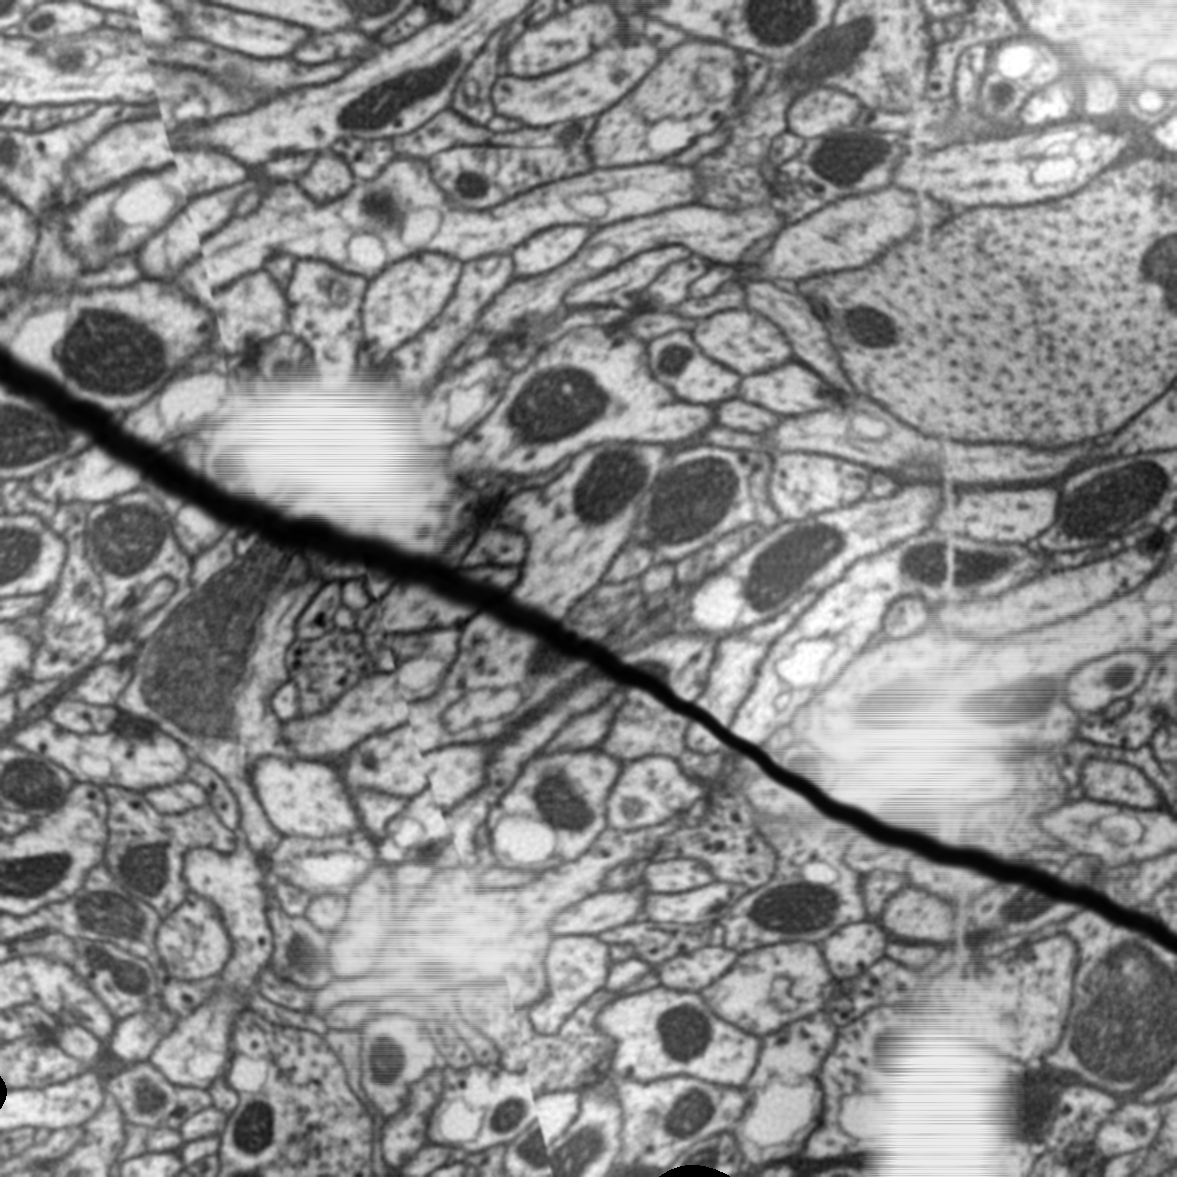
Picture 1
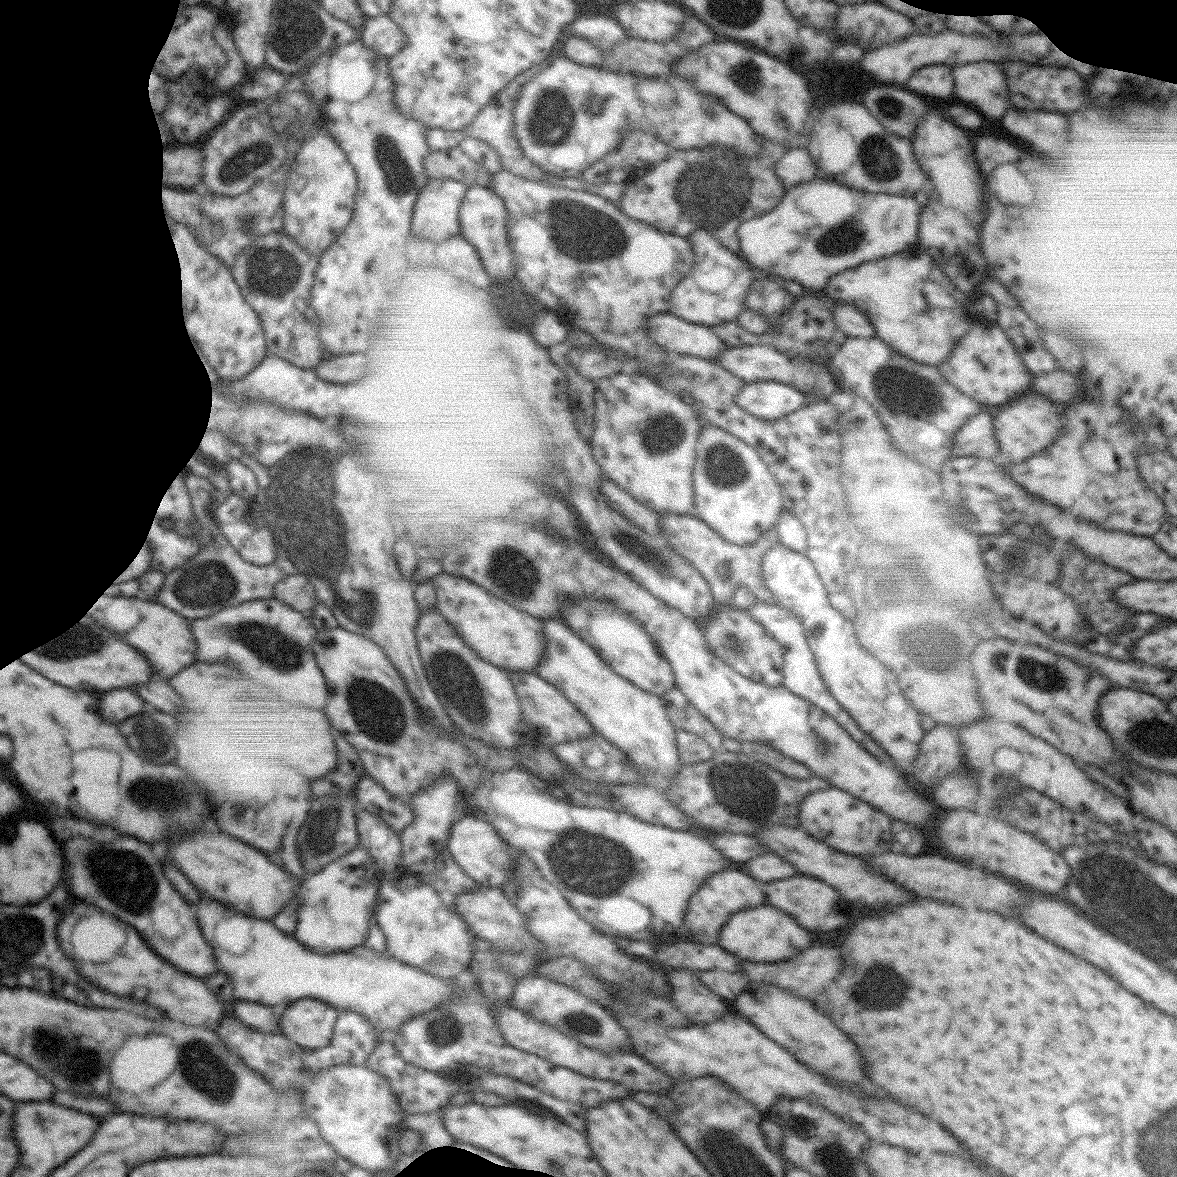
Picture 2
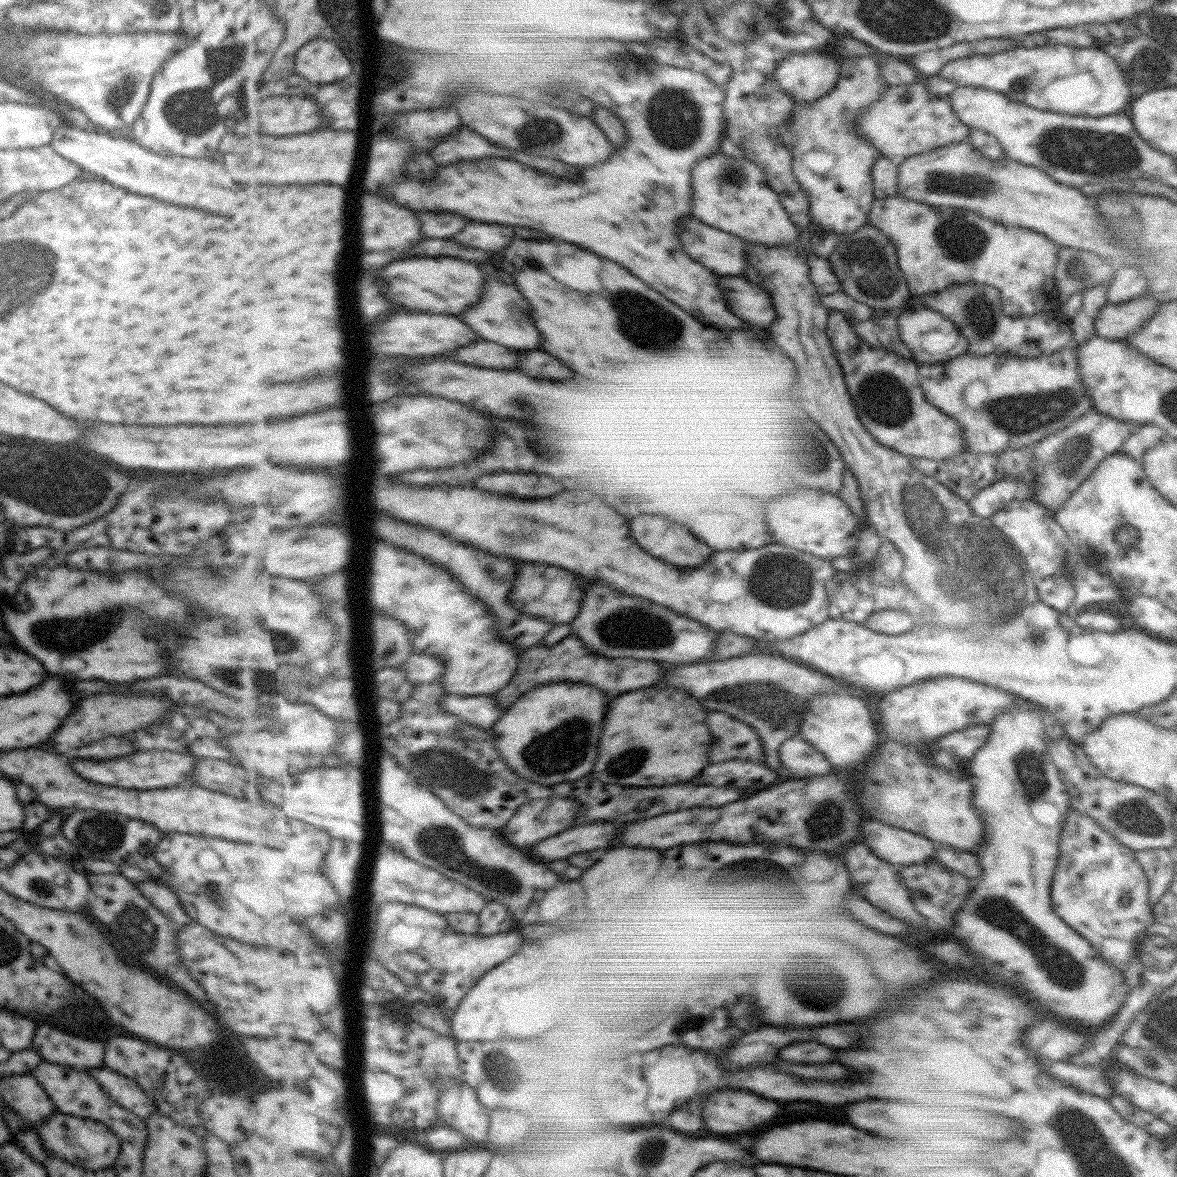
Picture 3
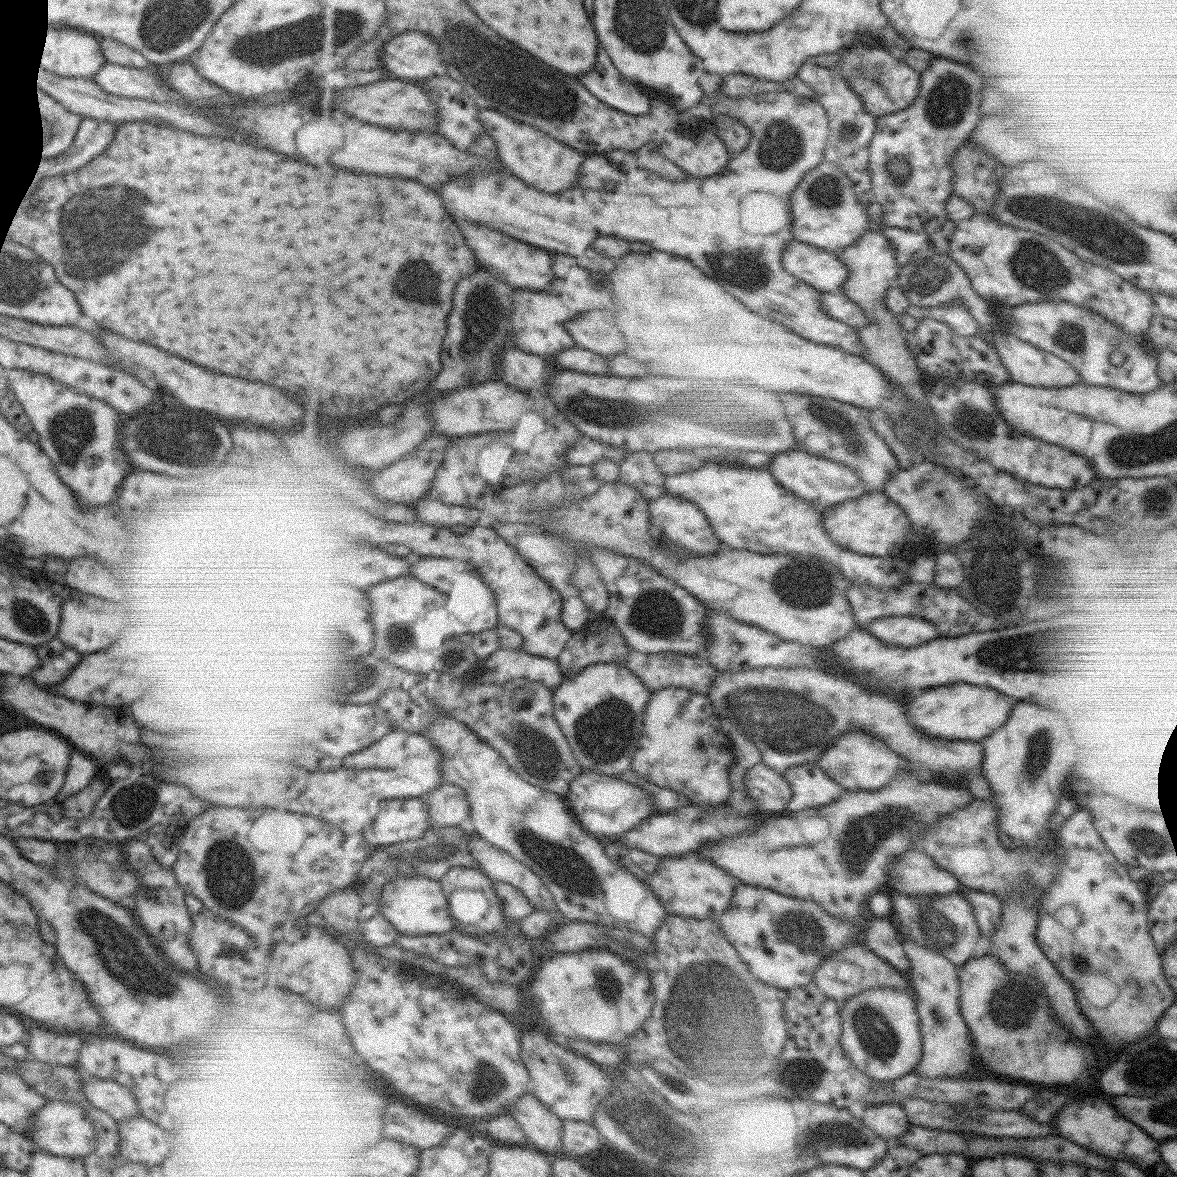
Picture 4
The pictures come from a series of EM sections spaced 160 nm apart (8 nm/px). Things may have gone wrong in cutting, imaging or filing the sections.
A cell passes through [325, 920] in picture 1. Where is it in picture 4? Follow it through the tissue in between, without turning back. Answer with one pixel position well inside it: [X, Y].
[916, 874]

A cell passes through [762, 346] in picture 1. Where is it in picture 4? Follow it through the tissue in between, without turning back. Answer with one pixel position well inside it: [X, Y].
[544, 325]

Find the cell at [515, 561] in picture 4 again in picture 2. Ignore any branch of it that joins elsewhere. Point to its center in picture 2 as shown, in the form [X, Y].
[867, 688]

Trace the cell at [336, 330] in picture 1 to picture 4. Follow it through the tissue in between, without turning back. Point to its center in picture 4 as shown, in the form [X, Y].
[912, 152]

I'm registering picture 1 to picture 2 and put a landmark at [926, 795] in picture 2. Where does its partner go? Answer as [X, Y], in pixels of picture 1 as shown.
[888, 546]

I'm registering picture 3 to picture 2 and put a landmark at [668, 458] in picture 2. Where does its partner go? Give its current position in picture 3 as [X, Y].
[616, 732]

